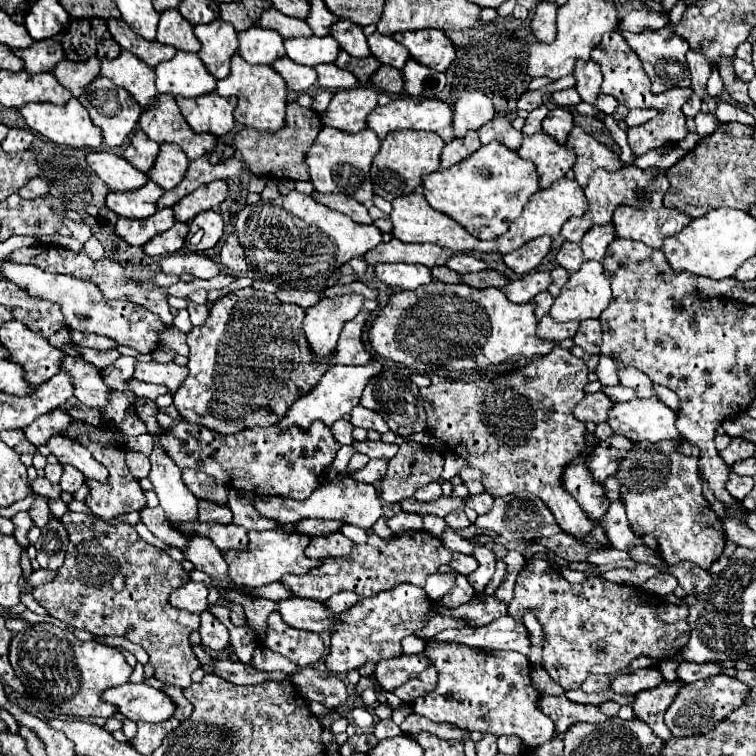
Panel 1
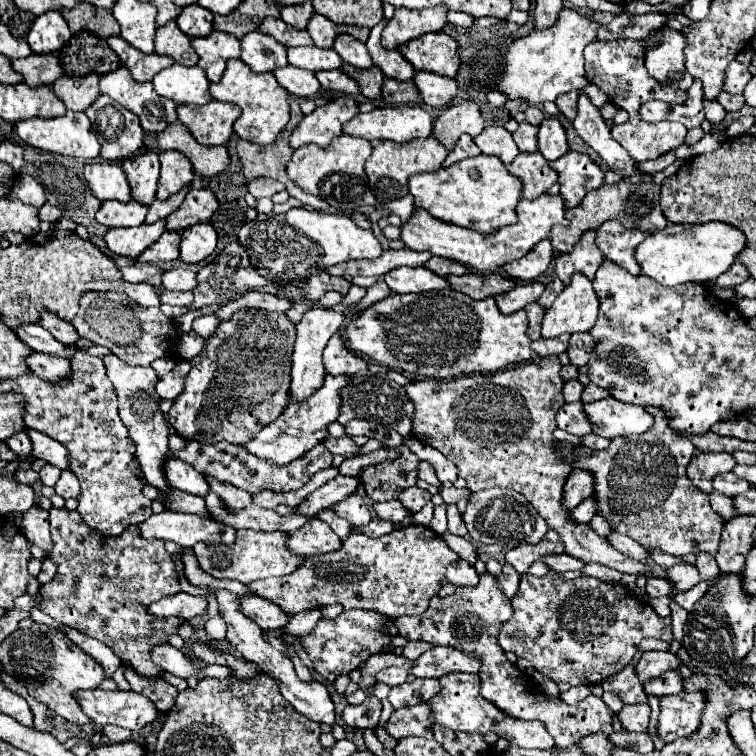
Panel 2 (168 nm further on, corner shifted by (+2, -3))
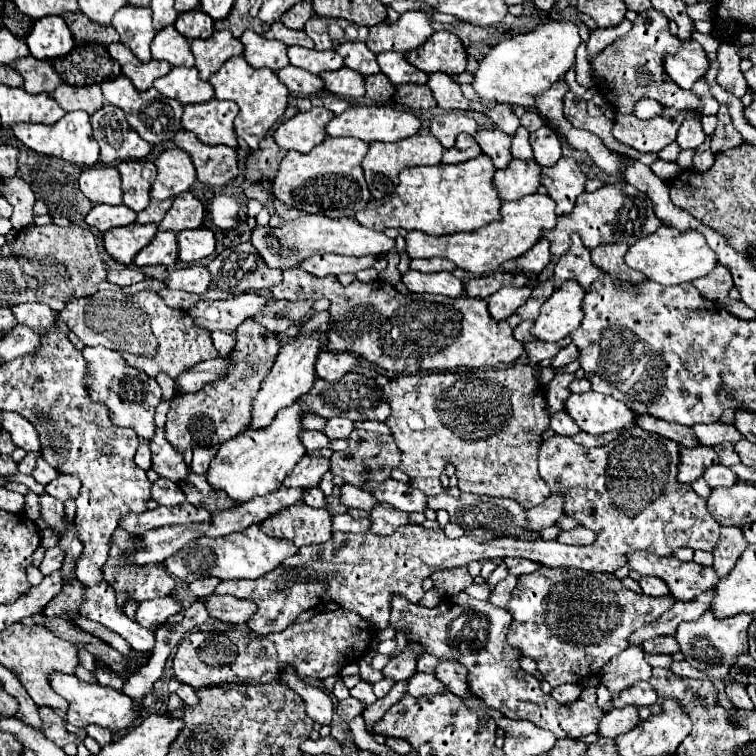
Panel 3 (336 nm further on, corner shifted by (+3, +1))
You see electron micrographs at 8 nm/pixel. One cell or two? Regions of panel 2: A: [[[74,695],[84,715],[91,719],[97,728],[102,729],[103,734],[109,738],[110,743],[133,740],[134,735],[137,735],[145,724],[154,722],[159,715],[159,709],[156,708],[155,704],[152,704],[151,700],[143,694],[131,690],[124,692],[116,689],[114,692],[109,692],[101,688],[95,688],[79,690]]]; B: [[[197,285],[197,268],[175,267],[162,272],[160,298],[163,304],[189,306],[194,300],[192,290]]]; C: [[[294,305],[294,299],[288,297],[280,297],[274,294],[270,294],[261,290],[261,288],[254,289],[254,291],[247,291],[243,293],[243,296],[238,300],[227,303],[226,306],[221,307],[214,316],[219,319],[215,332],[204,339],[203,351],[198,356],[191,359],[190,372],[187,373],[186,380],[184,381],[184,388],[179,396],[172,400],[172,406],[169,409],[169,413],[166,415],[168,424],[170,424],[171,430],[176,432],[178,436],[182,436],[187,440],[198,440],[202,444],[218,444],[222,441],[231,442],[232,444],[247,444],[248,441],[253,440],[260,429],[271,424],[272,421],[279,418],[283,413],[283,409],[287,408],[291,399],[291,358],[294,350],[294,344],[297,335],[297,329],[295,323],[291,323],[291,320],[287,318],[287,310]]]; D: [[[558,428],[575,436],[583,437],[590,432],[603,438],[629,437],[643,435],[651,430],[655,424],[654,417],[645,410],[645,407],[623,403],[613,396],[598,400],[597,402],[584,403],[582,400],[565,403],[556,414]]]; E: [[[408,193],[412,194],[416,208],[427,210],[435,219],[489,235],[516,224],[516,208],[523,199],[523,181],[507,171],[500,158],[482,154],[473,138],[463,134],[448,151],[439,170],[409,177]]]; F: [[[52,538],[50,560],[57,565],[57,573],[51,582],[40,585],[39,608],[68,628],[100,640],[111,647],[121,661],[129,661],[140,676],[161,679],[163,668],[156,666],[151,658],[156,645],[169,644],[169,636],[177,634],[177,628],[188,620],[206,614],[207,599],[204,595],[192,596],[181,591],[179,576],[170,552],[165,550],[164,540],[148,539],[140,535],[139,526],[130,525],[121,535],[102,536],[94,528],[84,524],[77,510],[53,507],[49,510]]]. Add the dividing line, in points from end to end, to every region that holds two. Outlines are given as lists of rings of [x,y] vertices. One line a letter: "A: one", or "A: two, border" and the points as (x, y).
A: two, border (99, 728), (102, 725), (113, 724), (124, 727), (134, 734)
B: two, border (162, 289), (177, 291), (191, 291)
C: two, border (285, 313), (246, 307), (220, 321)
D: two, border (584, 403), (583, 410), (590, 420), (592, 431)
E: two, border (481, 153), (461, 159), (442, 167)
F: two, border (181, 591), (160, 597), (146, 609), (154, 615), (164, 617), (181, 616), (187, 621)

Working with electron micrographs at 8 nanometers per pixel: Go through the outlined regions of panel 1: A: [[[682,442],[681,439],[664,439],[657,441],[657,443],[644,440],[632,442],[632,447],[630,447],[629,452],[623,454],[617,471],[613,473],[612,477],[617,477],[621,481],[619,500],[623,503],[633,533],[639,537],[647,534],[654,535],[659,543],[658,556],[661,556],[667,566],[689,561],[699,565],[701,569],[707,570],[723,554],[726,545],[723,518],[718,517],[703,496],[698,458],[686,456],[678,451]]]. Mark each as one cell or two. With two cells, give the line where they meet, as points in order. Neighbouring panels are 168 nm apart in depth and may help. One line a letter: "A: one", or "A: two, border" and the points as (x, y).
A: one

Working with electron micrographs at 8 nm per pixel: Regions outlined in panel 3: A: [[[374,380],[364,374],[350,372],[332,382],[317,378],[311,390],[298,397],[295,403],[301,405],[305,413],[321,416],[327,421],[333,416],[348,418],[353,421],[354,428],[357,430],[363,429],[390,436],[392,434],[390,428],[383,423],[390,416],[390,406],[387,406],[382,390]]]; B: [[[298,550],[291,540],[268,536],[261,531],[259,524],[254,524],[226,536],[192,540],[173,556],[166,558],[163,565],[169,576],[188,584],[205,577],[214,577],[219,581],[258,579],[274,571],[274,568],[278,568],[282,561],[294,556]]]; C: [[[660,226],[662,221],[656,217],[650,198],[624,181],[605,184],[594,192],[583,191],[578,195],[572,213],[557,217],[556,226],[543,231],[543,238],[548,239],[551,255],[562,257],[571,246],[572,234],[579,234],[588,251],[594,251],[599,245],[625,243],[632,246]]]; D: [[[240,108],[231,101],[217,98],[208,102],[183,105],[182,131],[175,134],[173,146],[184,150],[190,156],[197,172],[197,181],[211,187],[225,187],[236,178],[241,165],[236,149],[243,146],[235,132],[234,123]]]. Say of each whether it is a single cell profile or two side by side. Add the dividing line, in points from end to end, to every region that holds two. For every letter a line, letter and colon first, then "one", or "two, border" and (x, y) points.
A: two, border (353, 421), (375, 419), (382, 422)
B: one
C: one
D: two, border (183, 129), (186, 129), (208, 145), (229, 145), (235, 149)

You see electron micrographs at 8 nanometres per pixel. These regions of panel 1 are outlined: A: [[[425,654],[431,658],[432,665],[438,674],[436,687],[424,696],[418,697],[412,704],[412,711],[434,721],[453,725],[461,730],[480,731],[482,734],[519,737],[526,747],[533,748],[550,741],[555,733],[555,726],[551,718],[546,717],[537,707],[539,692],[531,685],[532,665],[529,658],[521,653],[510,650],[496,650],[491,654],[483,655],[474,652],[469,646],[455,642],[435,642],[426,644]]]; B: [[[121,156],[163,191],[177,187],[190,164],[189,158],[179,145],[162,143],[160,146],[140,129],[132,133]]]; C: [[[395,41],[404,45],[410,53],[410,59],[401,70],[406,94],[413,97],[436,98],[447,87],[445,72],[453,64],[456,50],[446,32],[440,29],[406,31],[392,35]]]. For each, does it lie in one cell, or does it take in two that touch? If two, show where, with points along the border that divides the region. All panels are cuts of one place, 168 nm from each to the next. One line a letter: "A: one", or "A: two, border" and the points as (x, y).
A: one
B: two, border (160, 146), (149, 171), (149, 176)
C: two, border (410, 58), (434, 70), (444, 72)

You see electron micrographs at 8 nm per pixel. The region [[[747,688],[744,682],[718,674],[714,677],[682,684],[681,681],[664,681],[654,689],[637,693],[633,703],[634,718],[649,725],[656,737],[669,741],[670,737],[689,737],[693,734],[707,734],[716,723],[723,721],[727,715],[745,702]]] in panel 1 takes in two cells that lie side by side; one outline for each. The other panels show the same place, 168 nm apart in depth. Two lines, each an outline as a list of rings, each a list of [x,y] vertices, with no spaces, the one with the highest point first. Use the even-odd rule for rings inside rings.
[[[718,674],[714,677],[682,684],[669,708],[664,713],[664,723],[672,737],[689,737],[693,734],[707,734],[716,723],[723,721],[727,715],[745,702],[747,688],[744,682]]]
[[[675,680],[673,682],[664,681],[654,689],[647,689],[637,693],[633,703],[634,718],[641,720],[649,725],[656,737],[662,741],[669,741],[672,734],[664,723],[664,713],[669,704],[672,703],[675,694],[681,689],[682,682]]]

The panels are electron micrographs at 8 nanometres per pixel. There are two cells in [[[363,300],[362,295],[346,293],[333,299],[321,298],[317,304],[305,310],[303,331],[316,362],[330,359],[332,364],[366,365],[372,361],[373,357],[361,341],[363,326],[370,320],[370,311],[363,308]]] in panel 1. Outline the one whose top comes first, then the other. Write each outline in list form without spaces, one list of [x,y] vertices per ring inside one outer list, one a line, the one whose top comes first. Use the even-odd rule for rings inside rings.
[[[346,293],[333,299],[321,298],[305,310],[303,331],[316,362],[331,359],[343,326],[361,311],[363,300],[362,295]]]
[[[361,308],[354,319],[345,323],[337,346],[331,356],[330,363],[339,365],[366,365],[372,361],[373,357],[369,354],[363,341],[361,334],[363,326],[370,320],[370,311]]]

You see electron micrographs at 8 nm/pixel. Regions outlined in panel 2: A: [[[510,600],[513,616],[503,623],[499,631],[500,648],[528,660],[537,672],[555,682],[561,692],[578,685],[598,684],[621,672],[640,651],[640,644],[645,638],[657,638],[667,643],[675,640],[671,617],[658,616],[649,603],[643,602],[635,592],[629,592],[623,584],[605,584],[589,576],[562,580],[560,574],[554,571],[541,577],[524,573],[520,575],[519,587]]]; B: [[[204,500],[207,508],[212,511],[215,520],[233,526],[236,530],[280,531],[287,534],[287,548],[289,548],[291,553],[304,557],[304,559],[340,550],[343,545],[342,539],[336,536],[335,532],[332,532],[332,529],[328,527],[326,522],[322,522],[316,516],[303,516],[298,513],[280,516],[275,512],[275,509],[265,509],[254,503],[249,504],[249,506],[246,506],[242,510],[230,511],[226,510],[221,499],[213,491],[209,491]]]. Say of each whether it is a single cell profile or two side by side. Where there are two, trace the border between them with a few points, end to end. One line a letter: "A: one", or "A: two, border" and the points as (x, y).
A: one
B: two, border (315, 517), (298, 526), (288, 535)

